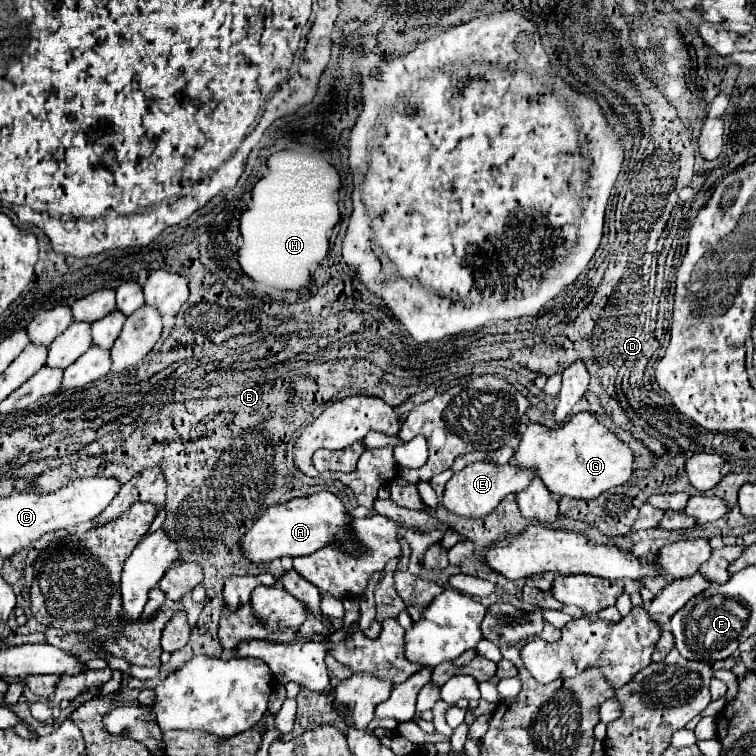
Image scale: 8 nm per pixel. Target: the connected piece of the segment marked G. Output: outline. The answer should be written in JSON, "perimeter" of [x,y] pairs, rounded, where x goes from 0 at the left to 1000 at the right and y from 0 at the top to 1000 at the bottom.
{"perimeter":[[[775,542],[759,548],[746,563],[738,566],[698,561],[680,601],[680,611],[709,619],[712,632],[717,632],[733,656],[783,661],[799,648],[833,635],[839,624],[839,595],[799,561],[794,561],[780,542]]]}

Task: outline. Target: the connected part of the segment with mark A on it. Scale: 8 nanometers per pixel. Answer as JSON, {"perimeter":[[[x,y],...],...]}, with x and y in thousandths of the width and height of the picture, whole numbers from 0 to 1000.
{"perimeter":[[[421,651],[405,659],[389,659],[384,664],[357,669],[331,704],[317,714],[320,730],[336,746],[352,746],[370,735],[407,735],[434,720],[447,722],[452,730],[476,735],[481,728],[471,709],[463,704],[468,685],[458,677],[452,661],[439,651]]]}

